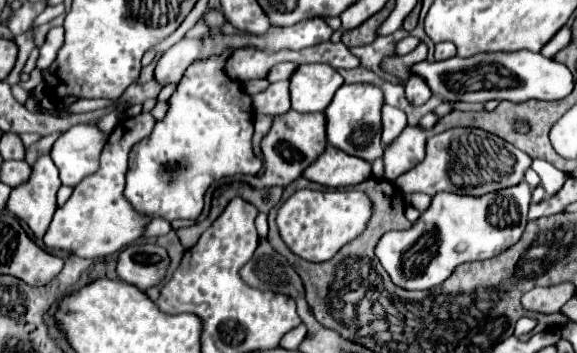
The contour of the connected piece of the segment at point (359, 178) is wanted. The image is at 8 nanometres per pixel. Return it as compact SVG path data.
M328 145L326 151L304 171L304 177L324 187L348 187L370 179L372 165L366 159L356 159L354 155Z

